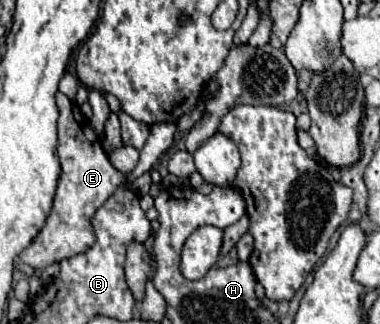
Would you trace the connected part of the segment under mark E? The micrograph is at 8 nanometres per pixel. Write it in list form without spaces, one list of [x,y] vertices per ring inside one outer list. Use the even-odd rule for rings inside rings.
[[[62,92],[56,94],[56,104],[60,110],[58,118],[58,156],[62,164],[62,174],[58,180],[58,190],[54,196],[54,206],[46,218],[44,228],[38,232],[38,236],[30,242],[30,246],[20,252],[20,260],[34,270],[44,270],[46,266],[60,262],[64,258],[72,258],[74,254],[86,252],[94,244],[94,232],[90,226],[90,218],[102,206],[116,188],[124,182],[124,174],[116,170],[108,154],[104,154],[104,148],[100,144],[100,138],[90,128],[90,122],[76,104],[68,100]]]

